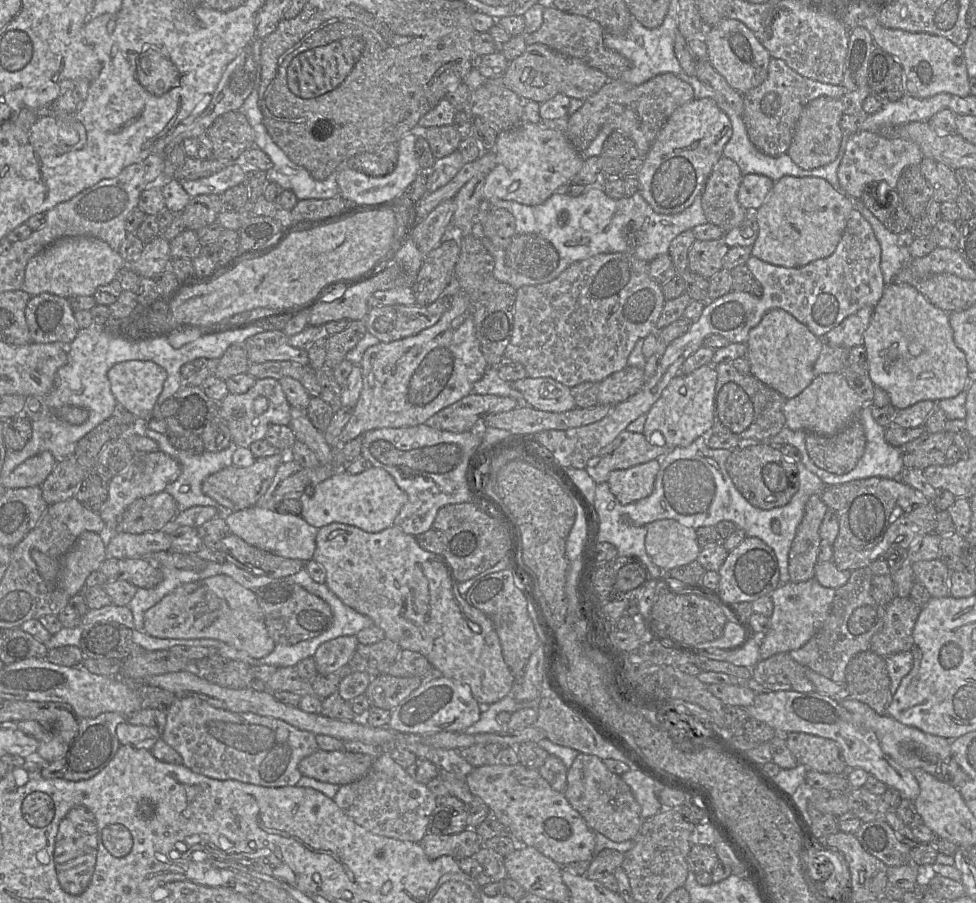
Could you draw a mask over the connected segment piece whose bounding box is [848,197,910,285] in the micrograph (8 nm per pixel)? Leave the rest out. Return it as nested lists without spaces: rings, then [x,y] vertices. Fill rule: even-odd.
[[[848,197],[862,216],[870,223],[881,247],[881,270],[885,285],[894,282],[895,275],[906,265],[910,257],[900,249],[898,235],[889,231],[881,221],[863,204],[861,198]]]

